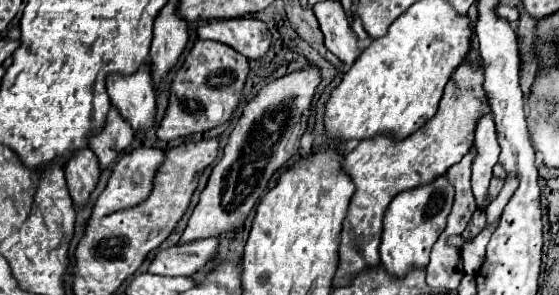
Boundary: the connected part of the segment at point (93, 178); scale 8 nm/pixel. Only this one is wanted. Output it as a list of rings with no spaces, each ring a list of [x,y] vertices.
[[[90,149],[78,151],[68,163],[66,163],[66,183],[72,201],[78,207],[84,207],[90,199],[90,193],[96,189],[100,177],[98,159]]]

